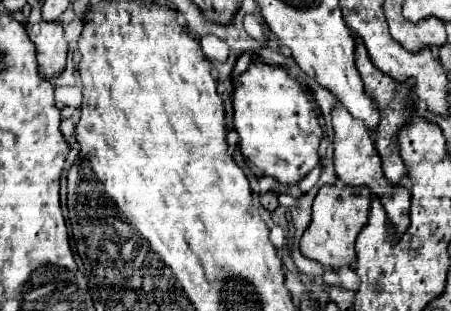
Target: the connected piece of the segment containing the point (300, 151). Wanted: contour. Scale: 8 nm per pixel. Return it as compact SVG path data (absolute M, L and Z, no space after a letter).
M253 61L251 67L235 79L233 109L235 109L235 129L239 133L241 153L249 163L259 167L259 171L263 175L273 177L275 181L279 181L283 185L297 185L301 179L305 179L317 167L323 129L319 125L313 103L307 99L303 87L299 85L299 81L289 77L289 73L283 67L273 69L267 63Z

